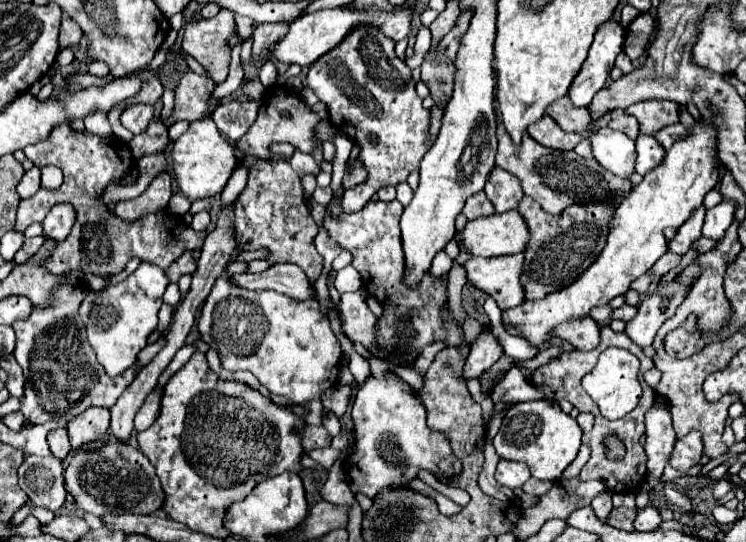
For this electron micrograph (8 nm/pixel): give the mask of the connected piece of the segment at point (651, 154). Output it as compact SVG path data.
M639 135L635 171L645 175L645 173L653 171L653 167L657 167L657 163L661 163L661 159L665 159L665 149L661 147L661 143L657 143L651 135Z

